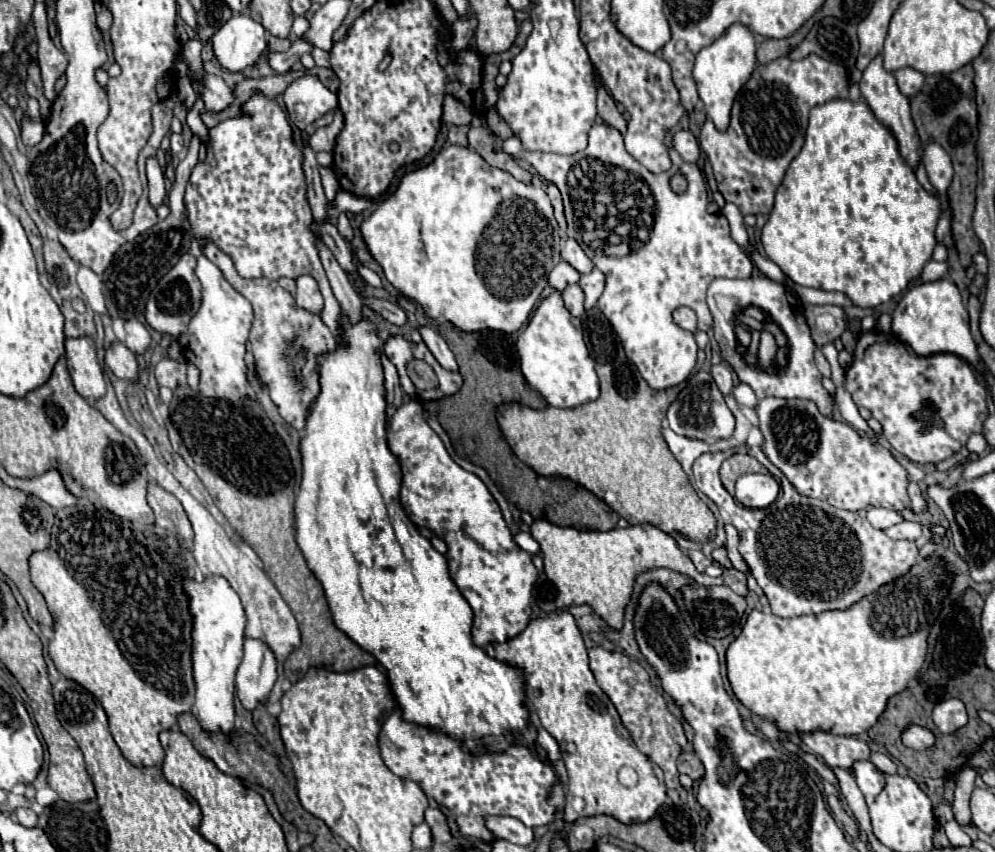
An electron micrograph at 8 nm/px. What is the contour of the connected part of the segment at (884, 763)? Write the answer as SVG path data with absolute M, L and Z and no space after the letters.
M873 752L869 760L871 760L881 772L885 772L885 774L897 774L897 766L895 766L895 762L893 762L889 756L885 756L885 754L881 754L881 752Z

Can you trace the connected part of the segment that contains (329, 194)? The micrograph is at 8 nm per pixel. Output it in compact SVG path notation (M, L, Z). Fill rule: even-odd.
M320 166L319 173L326 198L328 201L333 201L340 188L337 176L332 175L329 167Z

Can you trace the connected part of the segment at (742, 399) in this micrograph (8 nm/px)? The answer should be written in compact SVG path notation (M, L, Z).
M739 384L739 386L733 390L733 394L735 394L735 400L737 400L741 406L747 406L747 408L755 410L755 404L757 404L759 400L757 400L755 392L753 392L747 384Z

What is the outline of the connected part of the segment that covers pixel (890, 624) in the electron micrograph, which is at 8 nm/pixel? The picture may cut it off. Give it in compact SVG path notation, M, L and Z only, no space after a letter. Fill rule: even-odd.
M937 556L923 560L921 564L913 566L903 578L897 578L891 584L881 586L877 592L865 596L863 600L859 600L855 606L847 608L847 610L831 610L831 612L821 612L819 616L793 616L793 618L779 618L775 614L769 612L759 612L753 610L741 630L741 634L729 644L727 648L727 678L731 682L733 694L735 698L755 716L773 720L775 726L785 732L785 734L803 734L803 732L831 732L831 734L863 734L867 732L871 726L875 726L877 718L881 716L881 712L885 710L887 698L891 698L897 692L903 692L907 688L907 682L911 678L917 676L917 672L921 670L923 662L925 662L925 654L927 654L927 634L931 628L931 612L935 612L935 602L937 602L937 612L939 612L939 598L943 598L947 594L947 584L949 584L949 574L945 574L943 564Z

